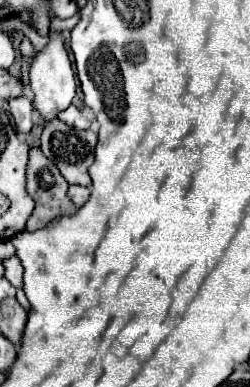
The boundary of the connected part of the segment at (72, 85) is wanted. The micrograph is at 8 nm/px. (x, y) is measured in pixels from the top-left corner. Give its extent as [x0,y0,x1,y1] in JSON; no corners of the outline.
[29,31,77,119]

